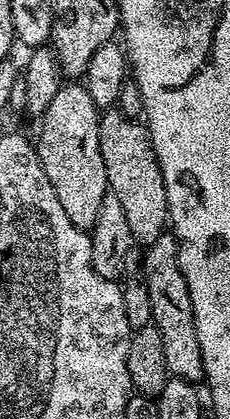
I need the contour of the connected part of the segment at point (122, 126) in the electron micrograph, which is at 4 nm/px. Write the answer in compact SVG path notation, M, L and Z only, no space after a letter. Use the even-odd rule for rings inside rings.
M107 110L99 117L99 141L101 162L105 162L107 187L110 195L125 206L125 219L129 222L129 234L136 245L146 246L168 227L165 182L161 178L161 166L155 157L147 129L139 120L125 118L118 110Z

